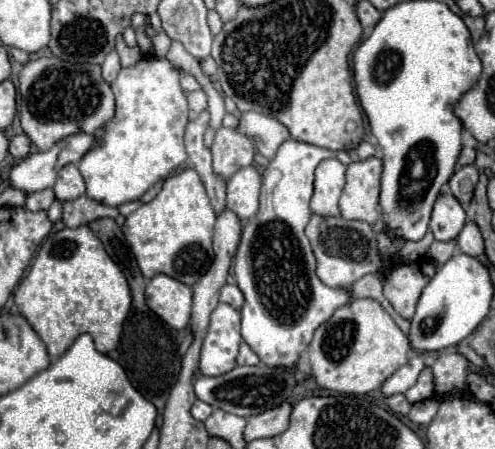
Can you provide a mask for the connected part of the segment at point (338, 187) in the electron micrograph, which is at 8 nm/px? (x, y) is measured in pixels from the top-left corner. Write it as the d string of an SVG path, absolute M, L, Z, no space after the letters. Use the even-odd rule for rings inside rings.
M337 158L323 160L315 170L315 194L311 212L319 216L339 216L339 196L345 186L345 170Z

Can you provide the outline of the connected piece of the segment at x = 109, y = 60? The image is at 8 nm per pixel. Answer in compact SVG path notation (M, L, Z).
M115 50L105 58L105 62L101 64L101 70L103 70L103 80L105 80L107 84L113 84L115 78L117 78L117 74L119 74L119 70L121 70L121 66L119 66L119 56L117 56Z

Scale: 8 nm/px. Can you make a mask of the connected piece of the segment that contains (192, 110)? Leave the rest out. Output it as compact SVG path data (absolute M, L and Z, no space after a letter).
M203 90L189 94L189 118L197 118L207 108L207 96Z

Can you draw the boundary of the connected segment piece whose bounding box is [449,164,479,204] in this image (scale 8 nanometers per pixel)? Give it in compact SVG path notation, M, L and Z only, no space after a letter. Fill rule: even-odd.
M473 164L467 166L467 173L470 175L470 178L453 178L449 183L453 196L455 196L461 204L465 204L465 202L469 202L469 200L473 198L473 188L475 188L477 178L479 178L477 168L475 168Z

